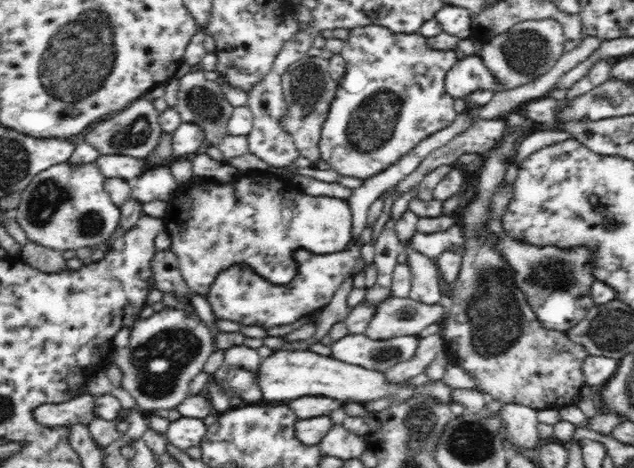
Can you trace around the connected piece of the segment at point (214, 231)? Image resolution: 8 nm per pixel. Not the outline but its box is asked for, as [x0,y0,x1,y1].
[165,169,353,298]

